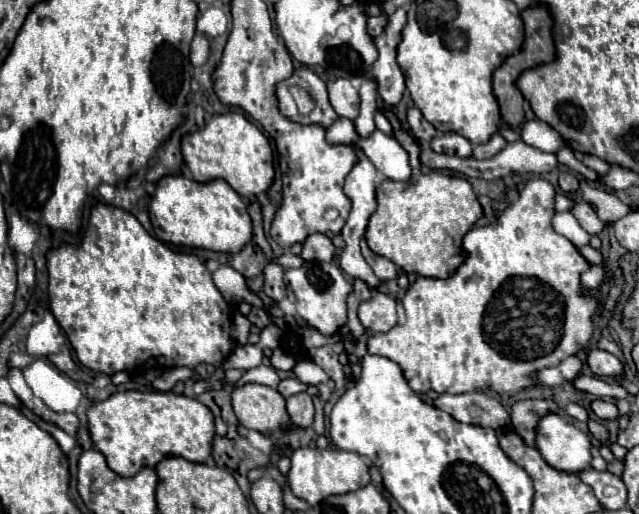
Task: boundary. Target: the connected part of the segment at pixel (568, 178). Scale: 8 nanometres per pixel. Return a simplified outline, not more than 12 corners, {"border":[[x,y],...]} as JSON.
{"border":[[560,172],[558,184],[564,192],[576,192],[578,180],[570,172]]}

